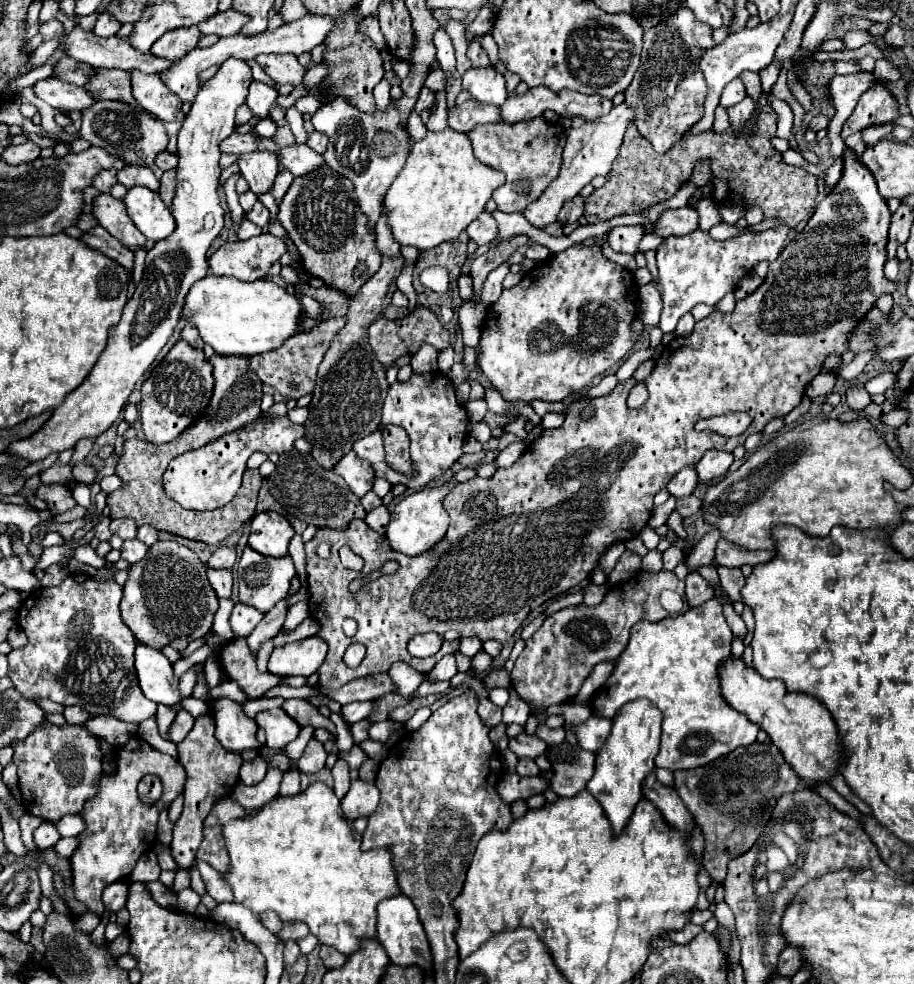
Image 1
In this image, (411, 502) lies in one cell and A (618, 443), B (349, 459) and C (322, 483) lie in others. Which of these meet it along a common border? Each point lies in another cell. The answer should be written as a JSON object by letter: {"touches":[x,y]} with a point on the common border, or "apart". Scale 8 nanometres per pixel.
{"A":{"touches":[444,534]},"B":"apart","C":"apart"}

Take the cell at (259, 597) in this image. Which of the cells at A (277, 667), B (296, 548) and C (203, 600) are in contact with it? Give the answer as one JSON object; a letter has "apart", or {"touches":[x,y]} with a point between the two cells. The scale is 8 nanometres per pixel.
{"A":"apart","B":{"touches":[293,563]},"C":"apart"}

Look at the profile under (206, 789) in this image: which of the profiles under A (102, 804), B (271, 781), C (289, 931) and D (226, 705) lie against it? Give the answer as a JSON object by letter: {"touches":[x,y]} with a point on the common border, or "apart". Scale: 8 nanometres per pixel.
{"A":{"touches":[185,775]},"B":{"touches":[233,787]},"C":"apart","D":{"touches":[218,740]}}

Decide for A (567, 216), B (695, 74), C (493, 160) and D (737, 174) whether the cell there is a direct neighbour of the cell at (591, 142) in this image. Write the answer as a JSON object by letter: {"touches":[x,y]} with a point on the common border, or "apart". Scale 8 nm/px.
{"A":{"touches":[564,204]},"B":{"touches":[632,109]},"C":{"touches":[553,179]},"D":{"touches":[620,146]}}

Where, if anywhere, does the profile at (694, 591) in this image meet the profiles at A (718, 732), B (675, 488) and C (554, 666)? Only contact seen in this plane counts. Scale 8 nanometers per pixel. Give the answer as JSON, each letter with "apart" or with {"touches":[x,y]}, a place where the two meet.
{"A":{"touches":[703,603]},"B":"apart","C":{"touches":[683,588]}}

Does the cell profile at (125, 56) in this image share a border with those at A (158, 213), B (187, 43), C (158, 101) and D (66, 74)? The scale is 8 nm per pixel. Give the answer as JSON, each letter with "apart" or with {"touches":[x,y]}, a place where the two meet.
{"A":"apart","B":{"touches":[160,57]},"C":{"touches":[143,72]},"D":{"touches":[81,61]}}

